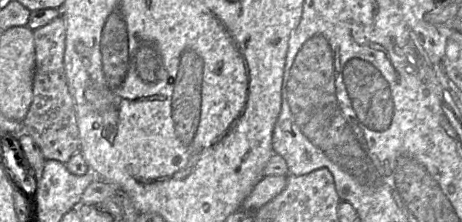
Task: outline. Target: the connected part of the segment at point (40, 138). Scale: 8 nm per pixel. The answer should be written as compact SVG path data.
M62 16L33 31L35 71L33 100L23 122L23 133L29 134L40 147L46 160L66 164L80 149L79 128L64 65L66 23Z

